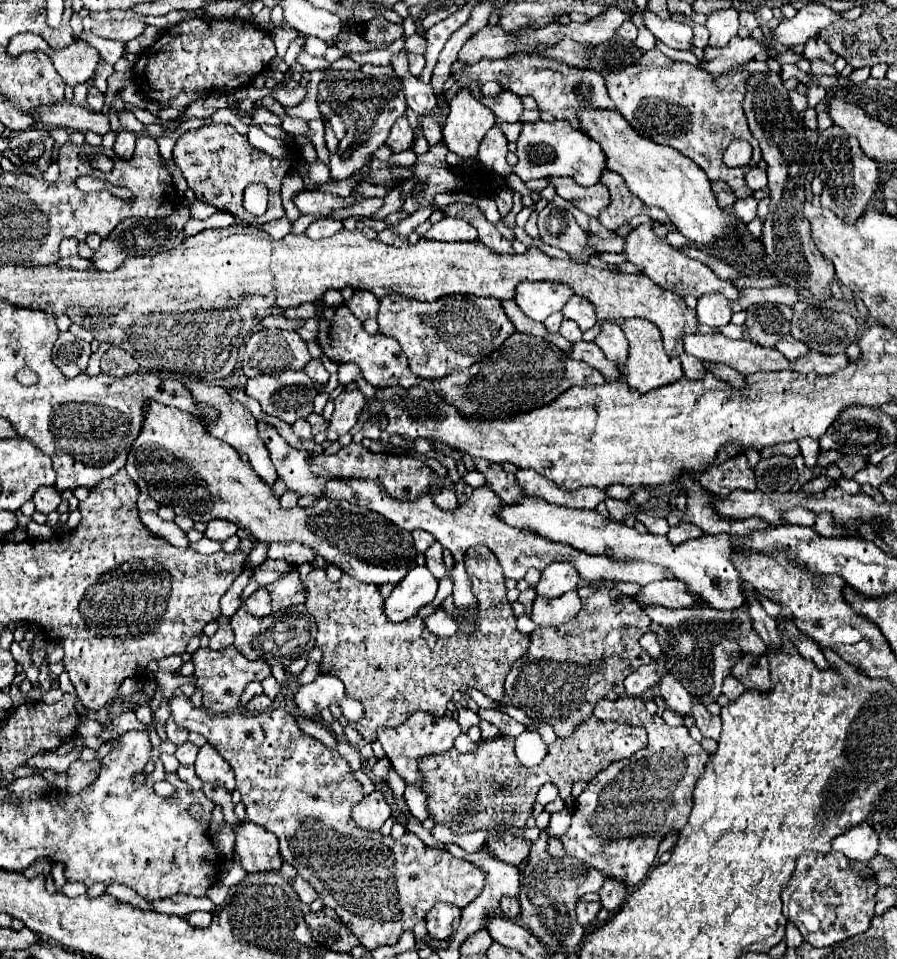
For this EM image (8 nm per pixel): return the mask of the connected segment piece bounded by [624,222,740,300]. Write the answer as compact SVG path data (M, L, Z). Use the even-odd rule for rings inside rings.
M646 222L646 224L640 224L636 230L632 230L628 236L626 236L626 250L624 254L628 256L628 260L632 264L636 264L640 268L640 272L644 272L650 280L654 280L660 288L664 290L670 290L670 292L676 292L678 296L694 296L694 298L700 298L704 294L710 294L710 292L720 292L724 294L728 300L736 300L740 296L738 288L728 282L728 280L720 280L706 264L698 262L698 260L692 260L690 256L686 256L680 248L668 244L666 240L658 238L654 232L652 232L652 222Z

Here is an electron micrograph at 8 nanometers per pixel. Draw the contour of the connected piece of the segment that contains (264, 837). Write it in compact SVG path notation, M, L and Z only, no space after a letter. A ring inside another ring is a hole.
M254 822L236 828L236 852L246 872L276 872L282 866L276 836Z

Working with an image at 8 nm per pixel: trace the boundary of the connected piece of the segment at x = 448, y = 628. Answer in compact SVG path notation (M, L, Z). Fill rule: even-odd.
M438 606L436 610L438 610L438 612L434 612L432 616L428 616L428 618L424 620L426 628L428 628L434 636L452 636L452 634L456 634L456 632L458 632L456 620L454 620L450 614L446 614L440 606Z

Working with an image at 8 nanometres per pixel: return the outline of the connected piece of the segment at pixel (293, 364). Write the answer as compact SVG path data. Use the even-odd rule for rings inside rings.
M268 328L250 336L250 340L244 346L240 366L244 374L252 378L258 374L302 370L308 362L308 346L296 332Z

